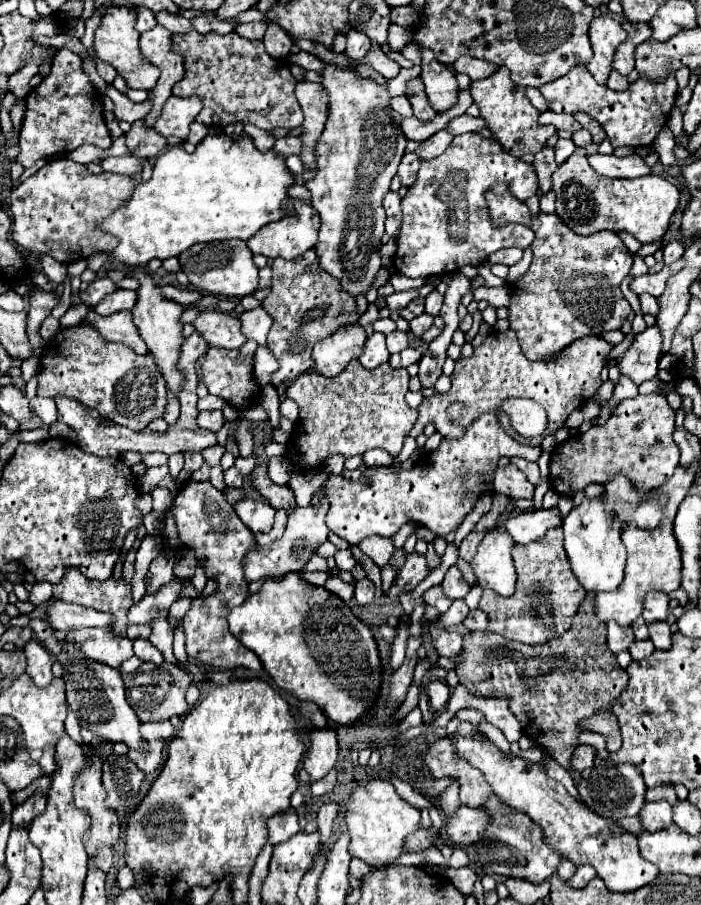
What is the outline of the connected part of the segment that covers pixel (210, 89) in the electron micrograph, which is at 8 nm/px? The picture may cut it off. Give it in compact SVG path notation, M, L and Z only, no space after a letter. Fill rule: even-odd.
M196 29L186 35L172 35L172 47L184 59L186 75L174 85L176 97L198 95L204 103L196 121L208 127L226 127L230 123L254 123L260 129L276 127L296 129L302 125L302 109L294 97L296 79L284 61L276 61L264 49L262 41L242 39L234 31L228 35L200 35Z

